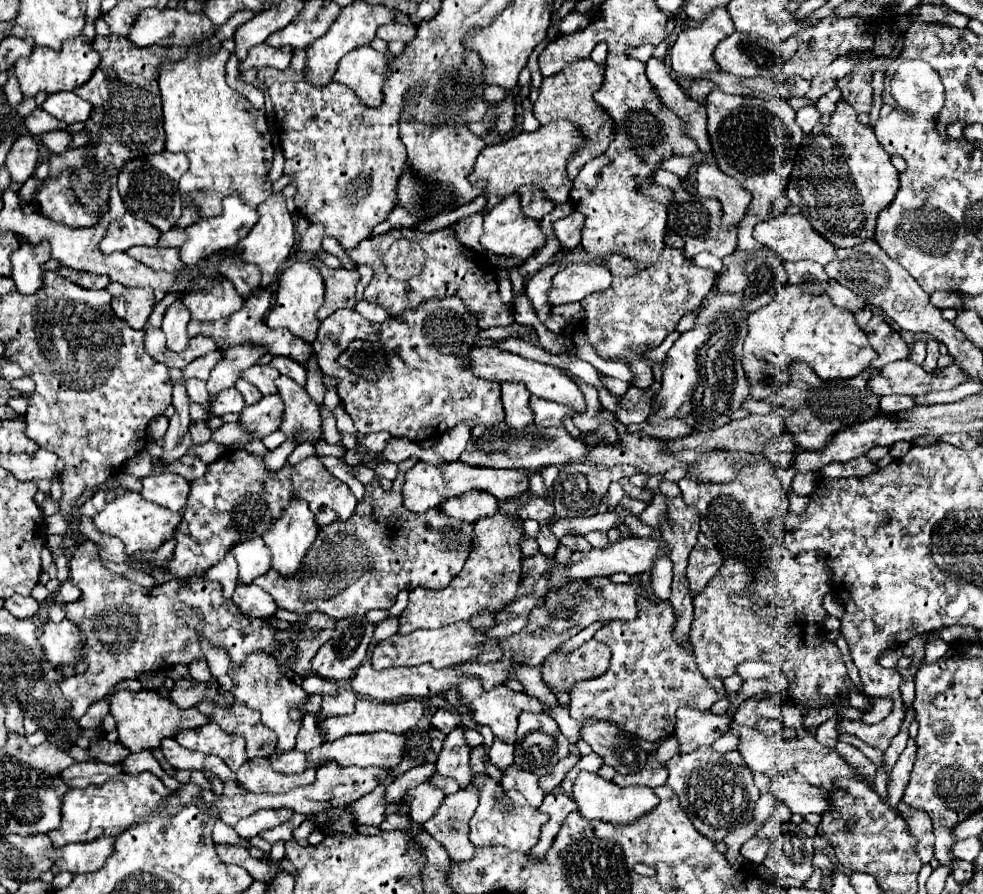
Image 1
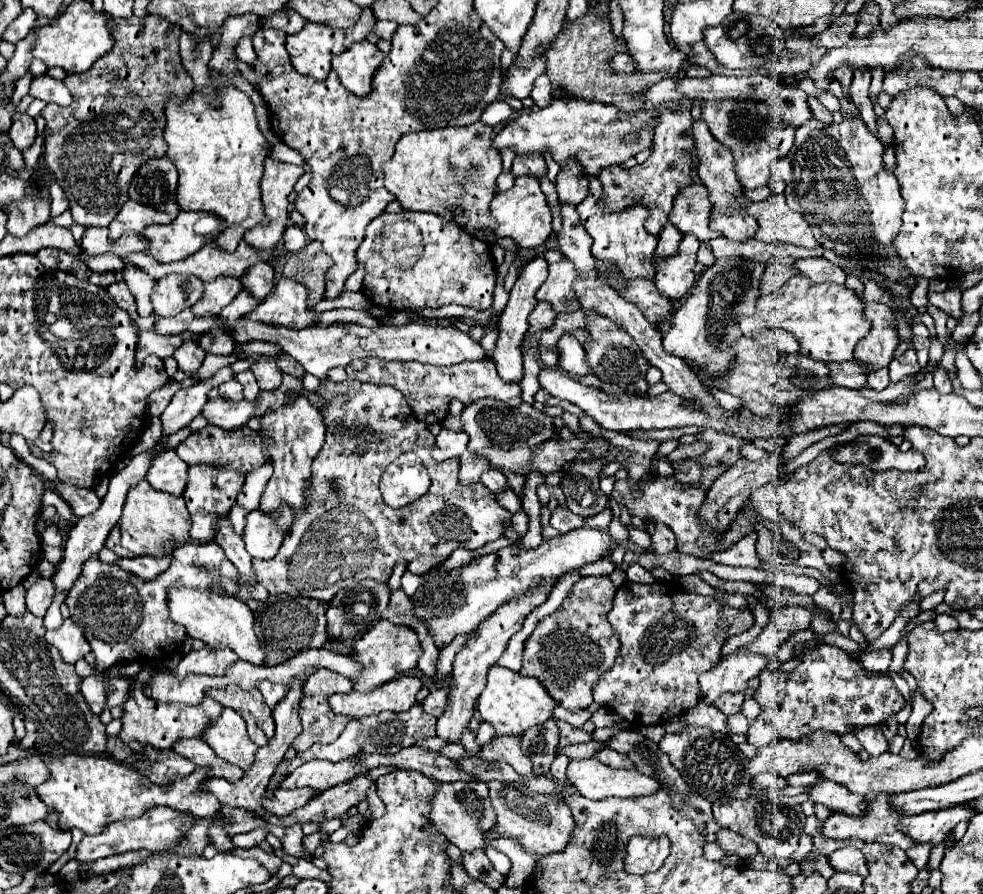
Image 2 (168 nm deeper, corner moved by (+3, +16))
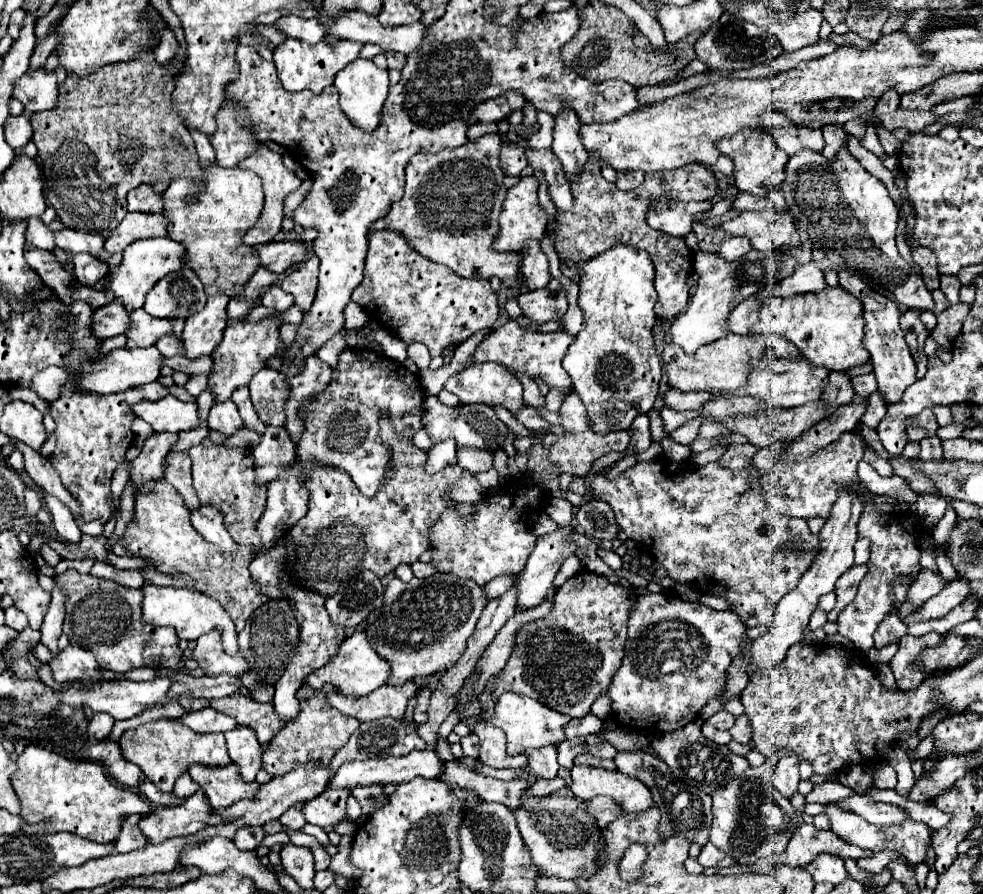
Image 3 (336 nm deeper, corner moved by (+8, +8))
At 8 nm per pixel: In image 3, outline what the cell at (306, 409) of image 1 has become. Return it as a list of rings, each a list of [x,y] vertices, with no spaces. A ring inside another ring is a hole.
[[[266,426],[266,434],[262,434],[262,440],[252,450],[252,456],[256,464],[256,482],[268,484],[280,472],[284,472],[284,468],[292,466],[296,444],[292,442],[286,428]]]

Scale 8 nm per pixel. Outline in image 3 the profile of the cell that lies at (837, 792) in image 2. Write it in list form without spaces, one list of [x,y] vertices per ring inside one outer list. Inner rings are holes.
[[[826,804],[826,816],[830,818],[832,832],[836,832],[836,836],[846,844],[858,846],[862,850],[870,850],[874,854],[882,852],[882,850],[894,850],[906,860],[908,866],[926,862],[926,848],[930,846],[930,828],[926,824],[904,820],[902,824],[874,826],[874,824],[868,824],[866,820],[860,820],[860,816],[852,816],[852,812],[840,812],[840,808],[836,808],[836,804]]]

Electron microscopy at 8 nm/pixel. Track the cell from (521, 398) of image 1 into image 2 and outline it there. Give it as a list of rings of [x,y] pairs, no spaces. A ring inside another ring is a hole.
[[[539,254],[535,260],[531,260],[529,264],[523,266],[513,290],[511,290],[511,296],[509,296],[509,302],[499,318],[499,338],[497,338],[497,344],[495,344],[495,350],[493,350],[493,362],[497,366],[497,372],[499,376],[505,380],[505,382],[511,382],[511,384],[519,384],[523,380],[523,354],[521,354],[521,342],[523,342],[523,336],[529,328],[529,312],[535,308],[537,304],[537,298],[535,298],[535,292],[539,290],[539,286],[543,284],[543,280],[547,278],[547,262],[543,258],[543,254]]]

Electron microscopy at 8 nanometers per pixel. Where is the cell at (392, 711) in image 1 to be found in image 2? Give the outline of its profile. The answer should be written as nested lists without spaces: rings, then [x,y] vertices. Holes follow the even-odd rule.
[[[399,676],[381,684],[371,692],[351,690],[349,694],[333,694],[329,698],[331,710],[349,718],[365,718],[385,710],[403,712],[417,702],[417,692],[421,690],[421,680],[415,676]]]

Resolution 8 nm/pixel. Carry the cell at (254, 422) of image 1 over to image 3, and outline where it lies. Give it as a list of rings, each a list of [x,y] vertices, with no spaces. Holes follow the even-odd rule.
[[[172,394],[156,402],[142,400],[132,406],[132,414],[146,420],[156,432],[182,432],[198,426],[198,406],[182,402]]]

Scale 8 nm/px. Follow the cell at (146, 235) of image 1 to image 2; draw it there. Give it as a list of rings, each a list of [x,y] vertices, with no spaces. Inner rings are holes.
[[[127,200],[109,224],[109,240],[117,240],[125,232],[141,232],[151,224],[169,224],[169,220],[171,216],[165,216],[165,212],[157,212],[155,208]]]

